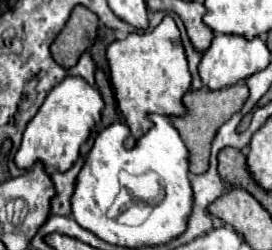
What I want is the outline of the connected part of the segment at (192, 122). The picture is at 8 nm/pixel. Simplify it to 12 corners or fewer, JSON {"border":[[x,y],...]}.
{"border":[[245,83],[185,95],[171,117],[191,153],[193,175],[209,169],[219,127],[241,111]]}

